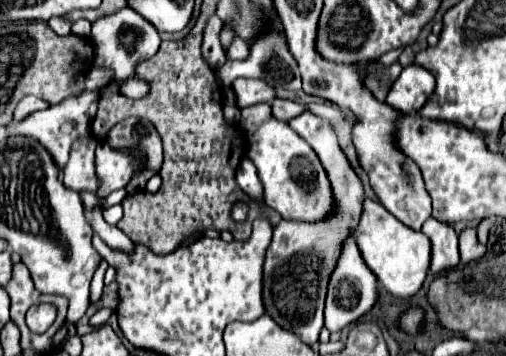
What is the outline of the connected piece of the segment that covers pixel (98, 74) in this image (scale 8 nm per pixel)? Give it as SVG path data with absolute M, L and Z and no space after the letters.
M95 68L91 69L85 76L86 89L95 90L106 86L111 80L113 72L109 69Z

